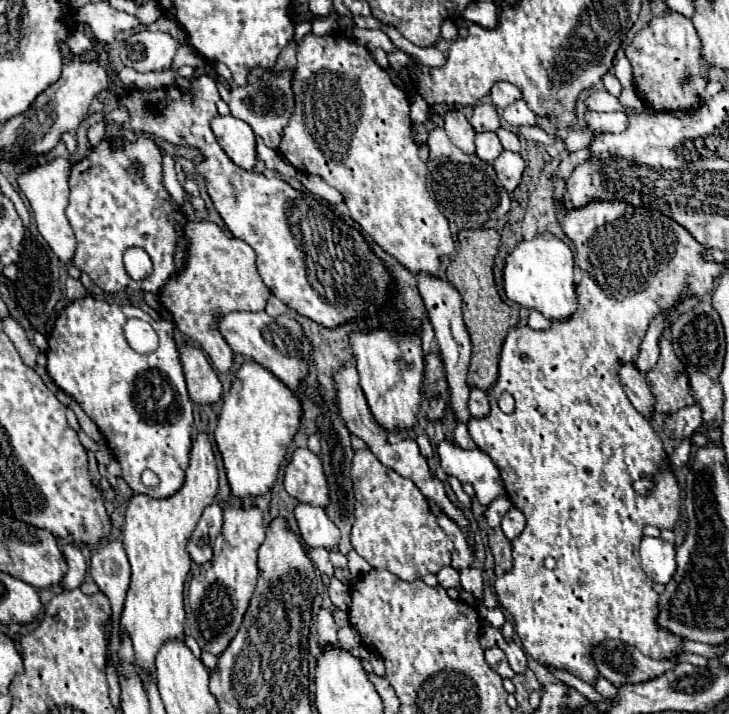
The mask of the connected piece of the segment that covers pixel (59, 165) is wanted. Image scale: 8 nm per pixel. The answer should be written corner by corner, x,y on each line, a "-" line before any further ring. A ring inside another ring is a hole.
55,158
53,162
35,166
35,168
27,170
23,176
19,176
19,188
25,192
27,200
31,202
39,232
63,264
73,260
75,246
77,246
73,228
69,226
69,220
65,216
65,208
67,208
67,200
69,200
69,172
71,172
69,160

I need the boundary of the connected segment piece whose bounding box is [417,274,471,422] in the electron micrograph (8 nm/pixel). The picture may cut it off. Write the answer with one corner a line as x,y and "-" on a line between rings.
417,274
419,280
419,292
425,300
427,312
429,312
429,320
433,324
435,330
435,338
439,342
441,348
441,358
445,364
445,372
447,372
447,380
451,386
451,406
455,410
457,420
467,422
469,420
469,410
467,410
467,400
469,400
469,386
467,386
467,368
469,368
469,358
471,358
471,342
469,342
469,332
465,328
463,322
463,314
461,314
461,294
455,290
455,286
439,276
433,274

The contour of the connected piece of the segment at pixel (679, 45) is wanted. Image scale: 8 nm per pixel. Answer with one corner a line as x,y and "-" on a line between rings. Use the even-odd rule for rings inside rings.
665,14
661,18
653,18
651,24
645,30
641,30
625,48
625,54
633,64
635,86
643,96
643,102
657,112
689,108
707,84
709,68
701,60
699,50
701,40
689,18
681,14
-
685,76
689,76
691,82
687,86
681,86
681,80

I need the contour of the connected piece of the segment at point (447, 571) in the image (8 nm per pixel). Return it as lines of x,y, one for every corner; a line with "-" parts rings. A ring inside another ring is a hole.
445,566
437,572
437,580
443,588
461,588
461,582
459,582
459,572
453,570
453,566

